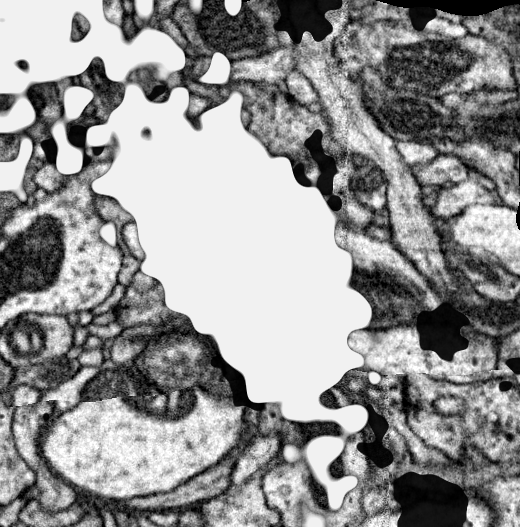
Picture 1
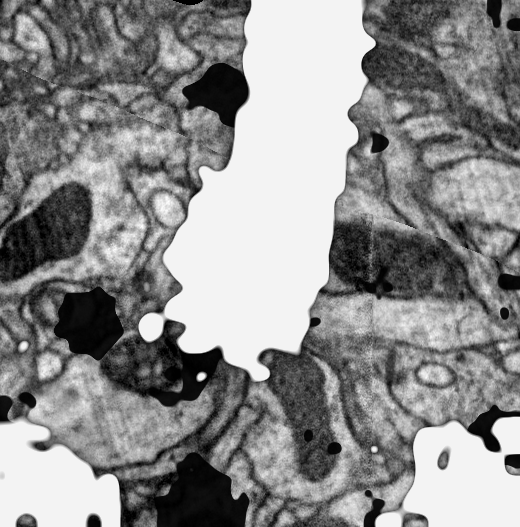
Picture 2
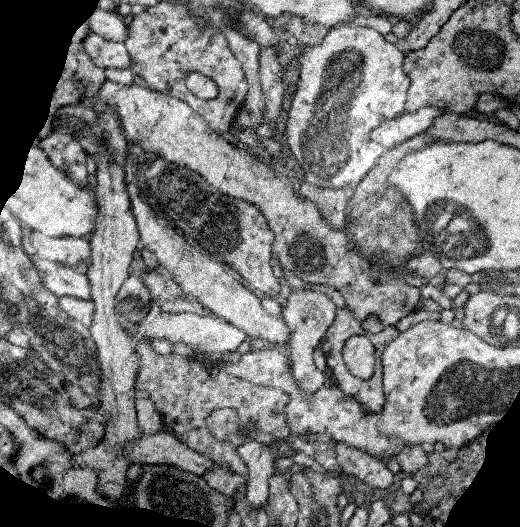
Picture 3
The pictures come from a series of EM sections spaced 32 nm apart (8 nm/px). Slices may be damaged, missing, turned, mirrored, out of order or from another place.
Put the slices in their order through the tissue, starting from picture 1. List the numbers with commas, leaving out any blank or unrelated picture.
1, 3, 2

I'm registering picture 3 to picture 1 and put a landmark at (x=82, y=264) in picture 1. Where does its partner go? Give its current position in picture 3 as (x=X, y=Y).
(x=423, y=364)

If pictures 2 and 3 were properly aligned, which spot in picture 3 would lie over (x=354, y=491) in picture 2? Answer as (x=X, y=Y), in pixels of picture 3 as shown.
(x=326, y=19)

